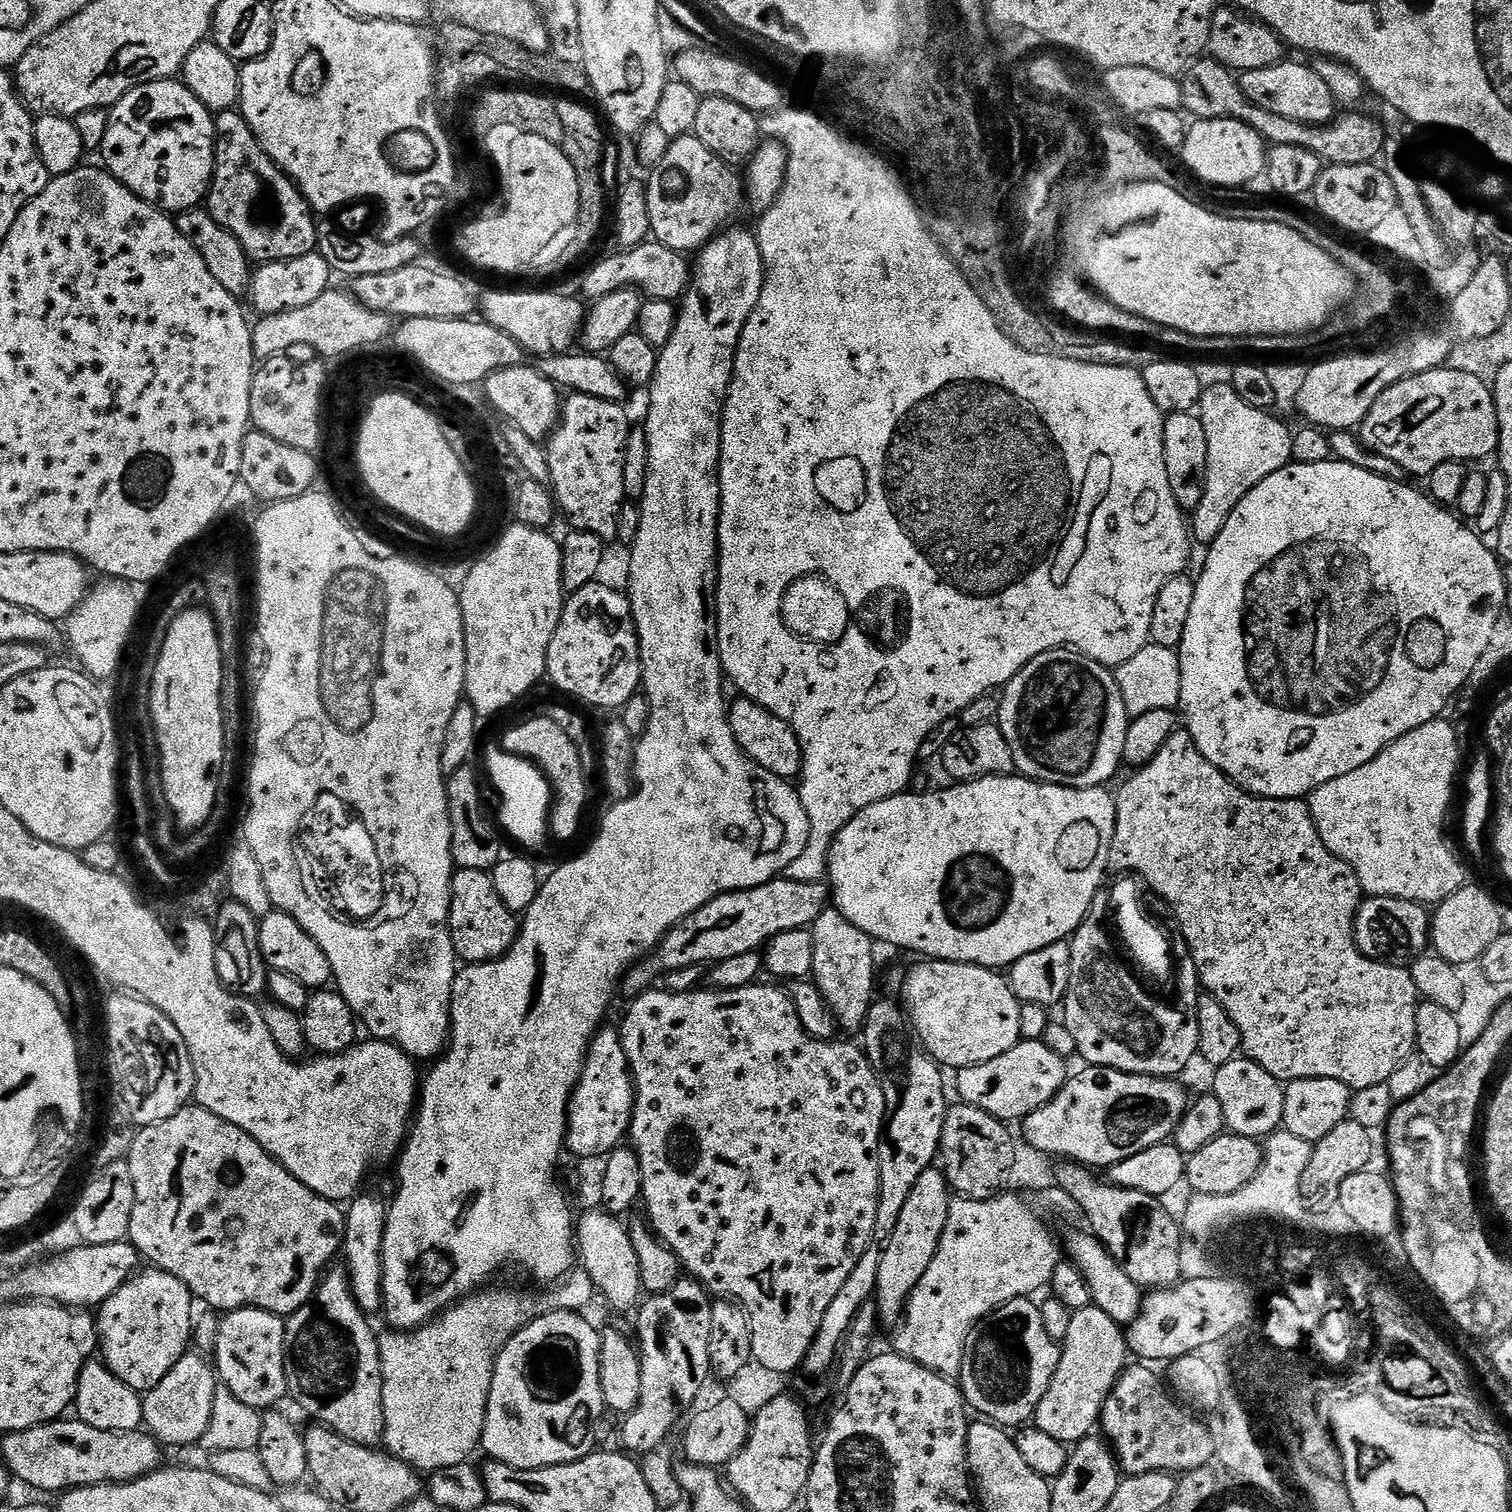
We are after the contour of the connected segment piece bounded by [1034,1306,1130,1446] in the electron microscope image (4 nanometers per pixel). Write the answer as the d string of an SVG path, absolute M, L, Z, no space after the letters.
M1094 1306L1075 1309L1070 1318L1070 1330L1060 1349L1058 1370L1042 1402L1038 1402L1034 1427L1065 1446L1075 1446L1093 1435L1100 1422L1102 1406L1129 1360L1125 1329L1116 1324L1110 1314Z

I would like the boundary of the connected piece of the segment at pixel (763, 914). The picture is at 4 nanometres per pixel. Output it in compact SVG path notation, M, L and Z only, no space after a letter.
M777 878L741 892L722 894L675 924L661 940L660 947L655 949L652 964L640 962L628 970L622 981L623 995L625 992L628 998L639 996L651 985L648 983L655 978L656 972L680 972L699 964L711 966L726 958L738 958L738 954L763 949L778 934L811 926L829 904L830 892L823 883L794 882L787 878Z

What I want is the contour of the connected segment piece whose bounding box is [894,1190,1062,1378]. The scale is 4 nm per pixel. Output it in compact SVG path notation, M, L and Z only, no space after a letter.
M1008 1190L1003 1194L993 1198L993 1200L969 1200L967 1198L956 1198L949 1203L948 1217L946 1218L946 1230L942 1230L942 1238L938 1242L938 1250L934 1254L934 1262L930 1262L930 1266L926 1266L926 1274L922 1274L922 1278L918 1282L918 1286L914 1286L914 1290L908 1299L908 1307L904 1313L902 1323L895 1329L896 1345L894 1351L897 1356L905 1356L914 1362L918 1362L922 1366L926 1366L930 1370L934 1370L939 1376L947 1376L949 1378L959 1377L960 1367L962 1366L962 1358L964 1357L964 1343L970 1334L970 1330L985 1316L990 1315L996 1308L1001 1308L1006 1302L1018 1300L1021 1298L1031 1297L1032 1292L1036 1292L1040 1287L1047 1285L1052 1279L1054 1270L1062 1263L1062 1252L1056 1249L1056 1244L1052 1241L1052 1236L1048 1233L1046 1225L1040 1221L1040 1216L1023 1200L1023 1195L1017 1194L1015 1191Z

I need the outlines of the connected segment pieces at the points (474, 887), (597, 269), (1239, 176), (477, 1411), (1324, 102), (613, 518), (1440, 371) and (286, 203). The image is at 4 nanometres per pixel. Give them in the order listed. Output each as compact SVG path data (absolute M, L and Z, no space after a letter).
M462 868L452 878L452 901L448 911L448 932L452 936L452 945L457 957L468 964L487 964L489 960L496 960L506 956L516 941L518 935L517 917L498 898L498 890L494 890L491 875L483 868Z
M647 240L640 245L619 251L600 261L586 276L582 284L581 295L595 302L606 294L616 293L620 289L635 288L647 299L677 301L691 281L690 264L681 253L670 250L655 240Z
M1196 120L1185 134L1184 164L1200 180L1220 188L1236 188L1265 175L1266 141L1253 128L1237 120Z
M587 1278L580 1280L569 1279L559 1286L553 1287L545 1296L535 1296L532 1292L515 1292L512 1288L492 1288L484 1286L464 1297L463 1300L455 1303L450 1308L445 1308L439 1316L431 1319L426 1324L411 1330L388 1330L388 1333L379 1337L380 1341L380 1361L382 1362L382 1406L384 1407L384 1443L383 1447L391 1455L395 1456L403 1464L409 1464L421 1474L431 1474L443 1468L458 1466L469 1459L471 1452L475 1448L481 1447L484 1438L484 1423L486 1422L486 1410L488 1409L488 1399L490 1398L490 1382L492 1381L492 1368L496 1365L496 1357L501 1348L504 1347L509 1335L519 1332L524 1325L536 1319L538 1316L545 1316L548 1312L557 1310L584 1310L584 1307L591 1302L594 1297L592 1281Z
M1279 62L1266 66L1262 70L1250 70L1239 73L1240 88L1254 102L1254 106L1262 106L1262 110L1270 110L1270 114L1278 114L1278 118L1290 118L1303 124L1326 124L1337 115L1336 99L1322 78L1307 63L1286 64Z
M572 394L563 401L560 422L546 441L550 478L550 491L562 516L569 520L577 532L596 534L605 542L616 540L620 510L626 503L624 495L624 451L628 445L628 412L623 403L602 398L590 398L586 394Z
M1441 366L1417 376L1408 376L1386 389L1360 423L1358 439L1370 451L1398 462L1409 477L1427 478L1434 469L1442 466L1442 462L1484 460L1491 452L1493 455L1500 447L1500 427L1491 389L1471 374Z
M239 111L221 112L215 121L219 139L216 141L216 169L212 171L212 187L208 189L206 211L216 219L217 224L221 224L226 231L234 234L234 238L238 238L238 242L242 242L246 254L253 261L293 260L317 251L317 217L296 183L265 154L263 146Z

